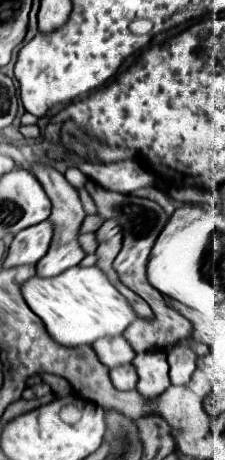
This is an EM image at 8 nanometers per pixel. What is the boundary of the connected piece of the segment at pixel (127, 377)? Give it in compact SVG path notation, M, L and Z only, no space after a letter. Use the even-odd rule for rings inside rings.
M116 366L110 370L110 380L118 390L134 390L138 376L136 376L136 368L130 366Z

